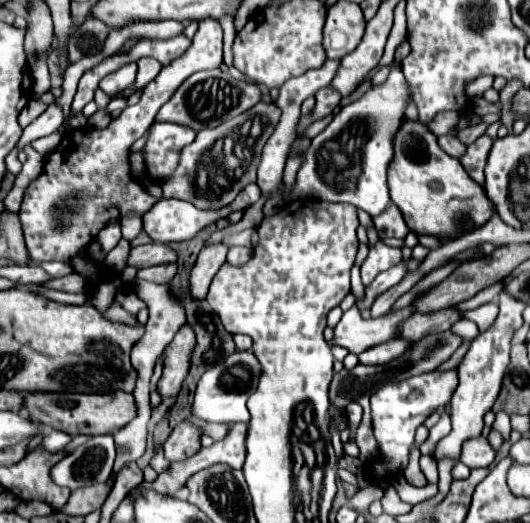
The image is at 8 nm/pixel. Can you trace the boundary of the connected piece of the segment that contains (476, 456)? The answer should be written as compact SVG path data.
M476 436L464 442L460 462L464 462L470 468L488 468L494 462L496 450L490 446L486 436Z

